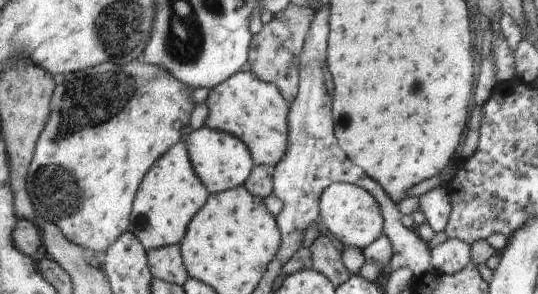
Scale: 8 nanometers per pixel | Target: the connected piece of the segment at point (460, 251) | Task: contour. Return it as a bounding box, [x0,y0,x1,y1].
[430,239,471,275]

